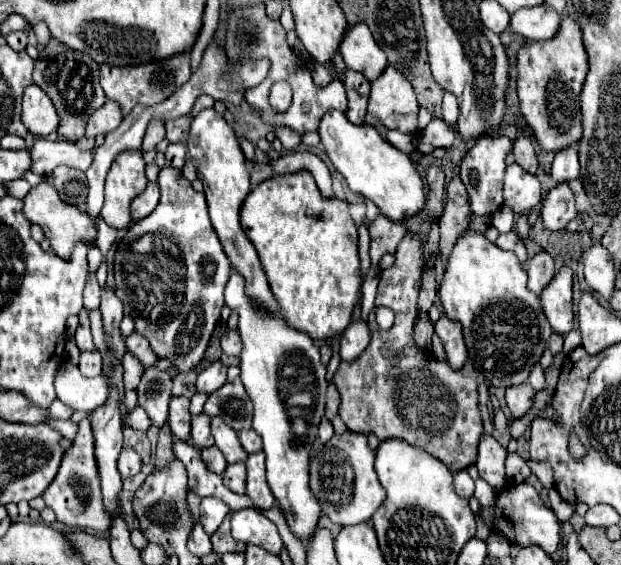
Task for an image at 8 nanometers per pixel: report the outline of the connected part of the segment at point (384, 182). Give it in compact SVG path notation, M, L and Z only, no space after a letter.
M330 110L320 120L320 138L322 146L332 160L334 168L346 178L350 190L372 200L380 214L392 222L404 222L410 216L416 216L424 210L424 182L410 162L408 154L402 154L392 144L388 144L376 128L372 126L354 126L338 110Z

